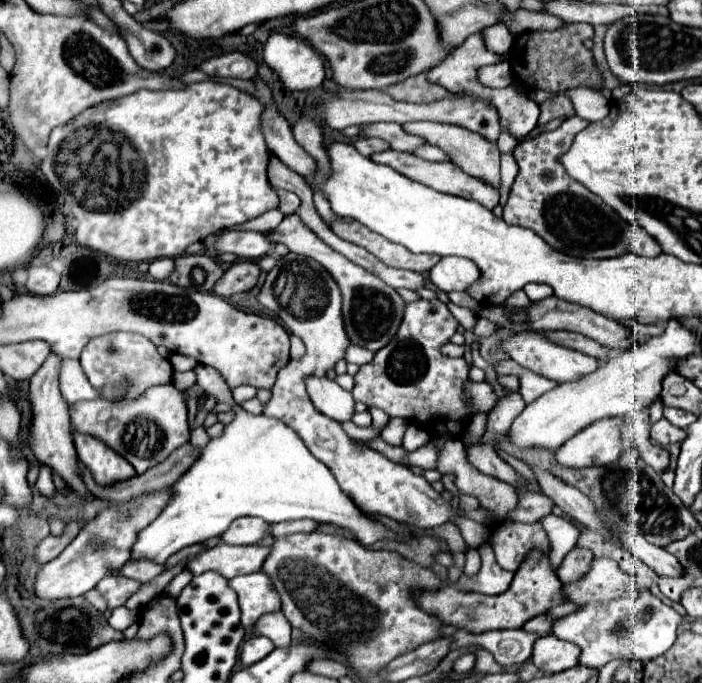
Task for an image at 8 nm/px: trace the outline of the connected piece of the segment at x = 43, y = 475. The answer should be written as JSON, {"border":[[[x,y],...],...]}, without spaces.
{"border":[[[40,466],[36,486],[38,486],[38,490],[45,497],[50,497],[54,494],[55,486],[48,466]]]}

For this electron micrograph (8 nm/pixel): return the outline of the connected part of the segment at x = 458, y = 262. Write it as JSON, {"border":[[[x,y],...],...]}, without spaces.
{"border":[[[444,256],[432,270],[428,270],[430,282],[444,292],[466,290],[472,282],[478,280],[478,276],[480,270],[476,268],[476,264],[458,256]]]}

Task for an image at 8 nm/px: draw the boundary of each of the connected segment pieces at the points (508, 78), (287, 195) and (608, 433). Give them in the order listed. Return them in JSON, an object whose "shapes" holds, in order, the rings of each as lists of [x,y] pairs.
{"shapes":[[[[500,62],[500,64],[492,64],[492,66],[484,66],[478,72],[478,80],[488,88],[506,88],[514,82],[512,76],[512,68],[508,62]]],[[[278,190],[278,196],[280,196],[280,210],[284,214],[288,214],[288,210],[296,210],[300,206],[300,200],[296,194],[292,192],[286,192],[286,190]]],[[[602,418],[600,422],[586,426],[556,450],[558,462],[570,468],[606,466],[616,462],[622,454],[622,422],[622,418]]]]}

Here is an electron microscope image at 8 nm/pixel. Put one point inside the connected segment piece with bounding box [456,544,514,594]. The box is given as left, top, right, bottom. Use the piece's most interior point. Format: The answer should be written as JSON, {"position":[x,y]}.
{"position":[491,579]}

